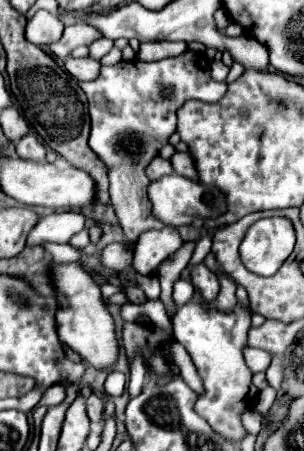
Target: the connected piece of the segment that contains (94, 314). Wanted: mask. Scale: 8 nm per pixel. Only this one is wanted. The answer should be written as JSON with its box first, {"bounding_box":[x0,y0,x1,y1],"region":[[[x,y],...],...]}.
{"bounding_box":[50,264,120,370],"region":[[[52,264],[50,272],[56,286],[56,298],[60,304],[56,312],[56,328],[60,342],[72,348],[88,366],[96,370],[110,370],[118,360],[120,346],[116,340],[114,318],[108,312],[106,302],[102,300],[100,288],[78,264]]]}

